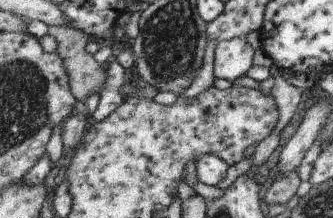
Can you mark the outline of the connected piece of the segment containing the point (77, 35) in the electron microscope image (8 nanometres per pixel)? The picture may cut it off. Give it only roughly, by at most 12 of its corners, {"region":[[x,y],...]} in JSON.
{"region":[[50,27],[73,94],[100,95],[107,68],[89,54],[89,35]]}

